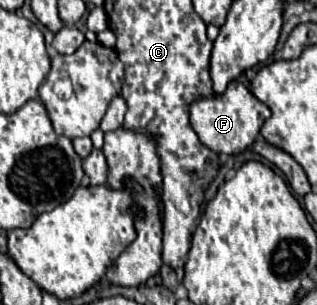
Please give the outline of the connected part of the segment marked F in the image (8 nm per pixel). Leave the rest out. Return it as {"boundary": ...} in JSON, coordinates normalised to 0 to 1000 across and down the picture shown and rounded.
{"boundary":[[[732,262],[707,308],[625,321],[599,341],[599,407],[637,472],[650,472],[681,505],[757,505],[770,485],[795,479],[833,393],[852,387],[852,361],[826,341],[763,269]]]}

